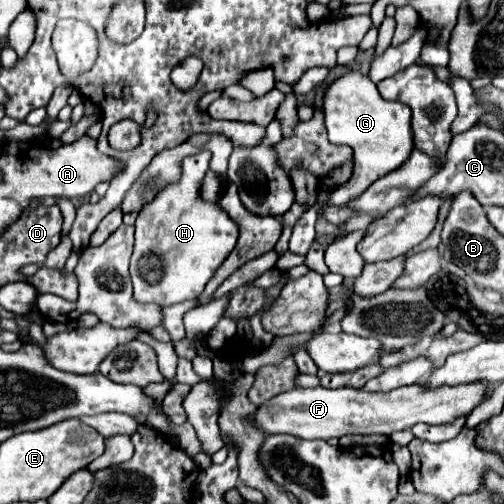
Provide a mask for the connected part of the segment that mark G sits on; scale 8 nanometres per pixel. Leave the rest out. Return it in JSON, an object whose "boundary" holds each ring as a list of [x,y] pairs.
{"boundary":[[[352,71],[330,85],[324,97],[326,129],[332,143],[348,145],[354,151],[352,175],[336,187],[328,205],[346,205],[360,197],[376,179],[398,169],[414,151],[414,135],[410,127],[410,109],[396,101],[380,97],[376,85],[362,73]]]}

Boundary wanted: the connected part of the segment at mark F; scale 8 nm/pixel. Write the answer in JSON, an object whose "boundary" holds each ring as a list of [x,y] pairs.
{"boundary":[[[474,381],[466,385],[440,385],[424,387],[412,383],[388,393],[364,393],[362,389],[292,389],[292,393],[282,393],[272,401],[258,407],[254,417],[256,425],[264,433],[288,433],[304,439],[332,439],[344,435],[392,435],[394,431],[410,429],[416,423],[444,425],[458,417],[468,415],[478,407],[488,395],[486,381]]]}

